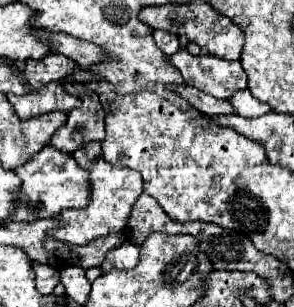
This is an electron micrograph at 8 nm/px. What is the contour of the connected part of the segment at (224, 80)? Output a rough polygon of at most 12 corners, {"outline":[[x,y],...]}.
{"outline":[[171,55],[189,86],[215,98],[247,88],[241,62]]}

